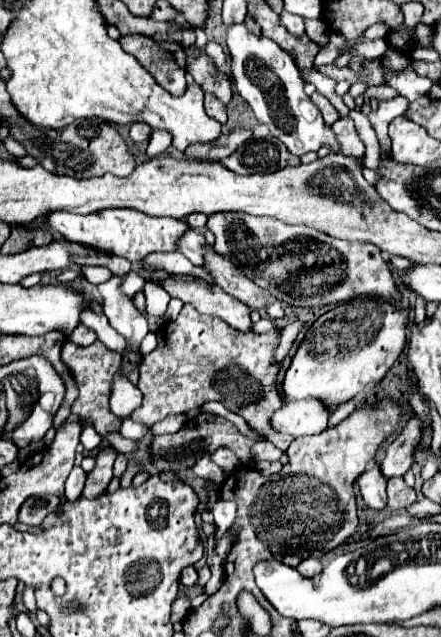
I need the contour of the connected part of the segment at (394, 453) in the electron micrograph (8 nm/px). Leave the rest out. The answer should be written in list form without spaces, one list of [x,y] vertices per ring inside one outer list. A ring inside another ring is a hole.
[[[410,413],[406,427],[402,427],[396,439],[390,445],[386,445],[384,457],[380,459],[380,469],[384,477],[390,479],[396,475],[404,475],[412,467],[416,449],[420,445],[420,437],[422,437],[420,421],[414,413]]]

